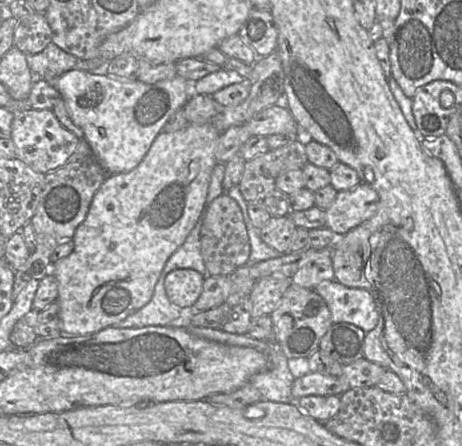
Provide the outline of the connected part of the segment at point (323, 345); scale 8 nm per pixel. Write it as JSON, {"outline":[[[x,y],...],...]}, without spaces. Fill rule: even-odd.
{"outline":[[[333,323],[322,337],[319,350],[342,366],[364,358],[365,332],[350,323]]]}

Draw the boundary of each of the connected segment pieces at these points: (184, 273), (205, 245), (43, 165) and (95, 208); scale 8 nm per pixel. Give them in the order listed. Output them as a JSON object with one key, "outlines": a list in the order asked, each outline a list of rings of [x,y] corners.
{"outlines":[[[[176,269],[164,280],[168,299],[181,308],[190,308],[199,298],[205,277],[192,269]]],[[[227,194],[220,195],[208,206],[200,229],[201,255],[209,275],[230,275],[249,261],[250,241],[238,203]]],[[[26,109],[13,113],[10,138],[15,145],[16,158],[33,170],[47,174],[64,165],[75,152],[80,139],[60,123],[52,110]]],[[[189,124],[175,132],[160,132],[150,149],[137,167],[129,172],[110,175],[96,191],[85,220],[76,228],[72,237],[74,249],[71,254],[52,265],[52,274],[58,284],[58,304],[60,306],[61,334],[67,336],[87,335],[106,327],[114,326],[132,312],[146,305],[152,298],[154,288],[169,257],[184,243],[195,227],[206,203],[208,188],[216,160],[216,146],[220,133],[211,125]]]]}

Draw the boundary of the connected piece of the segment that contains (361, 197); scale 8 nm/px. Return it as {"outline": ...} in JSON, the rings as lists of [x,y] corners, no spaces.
{"outline":[[[362,182],[351,190],[339,191],[325,210],[325,227],[336,237],[342,236],[372,217],[378,202],[377,192]]]}

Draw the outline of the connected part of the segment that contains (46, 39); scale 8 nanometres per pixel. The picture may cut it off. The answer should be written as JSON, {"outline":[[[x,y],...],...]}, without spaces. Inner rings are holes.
{"outline":[[[40,12],[18,20],[14,31],[13,46],[24,54],[37,54],[52,43],[52,30]]]}

